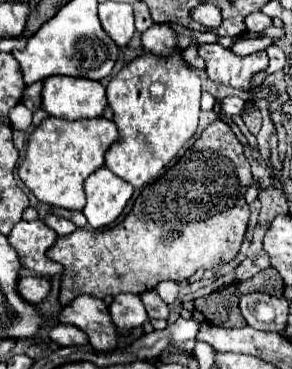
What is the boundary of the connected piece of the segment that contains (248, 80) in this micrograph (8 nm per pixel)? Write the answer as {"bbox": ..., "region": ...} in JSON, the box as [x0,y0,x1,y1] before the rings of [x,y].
{"bbox":[200,44,276,114],"region":[[[200,44],[200,56],[206,62],[206,74],[216,84],[226,84],[232,88],[242,88],[250,94],[242,114],[250,114],[252,104],[258,100],[268,100],[276,90],[272,84],[254,84],[254,76],[268,68],[266,52],[254,52],[248,56],[238,56],[220,44]]]}

